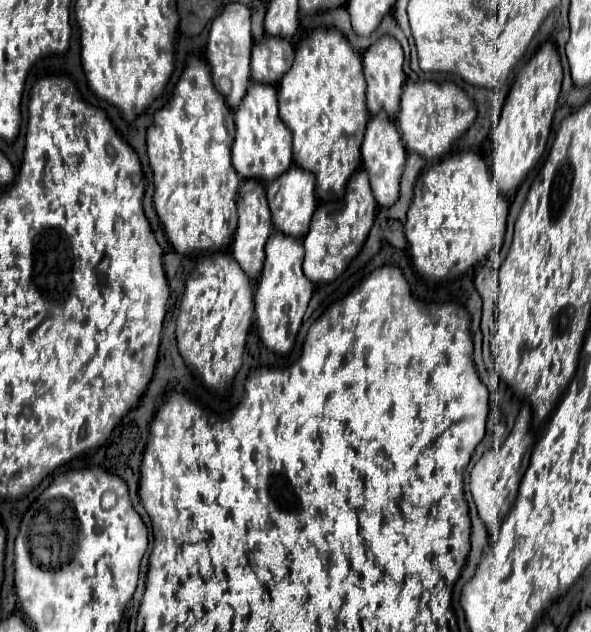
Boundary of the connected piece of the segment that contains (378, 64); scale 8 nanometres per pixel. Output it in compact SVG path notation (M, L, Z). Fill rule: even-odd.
M381 37L373 47L369 47L363 53L363 73L365 73L365 81L367 81L367 109L371 115L379 115L385 113L389 117L389 121L395 119L397 109L399 109L399 99L401 99L401 91L405 85L405 73L403 73L403 49L399 45L399 41L395 37Z

